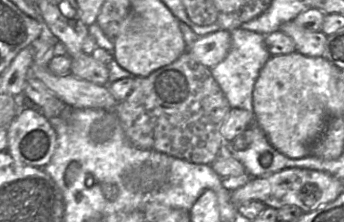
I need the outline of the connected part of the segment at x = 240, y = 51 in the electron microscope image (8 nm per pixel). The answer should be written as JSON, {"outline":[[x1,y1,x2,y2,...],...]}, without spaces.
{"outline":[[236,28,231,33,231,48,219,64,211,68,211,74,225,94,231,108,241,108,253,113,253,89,257,77,271,57,265,43,265,35]]}

